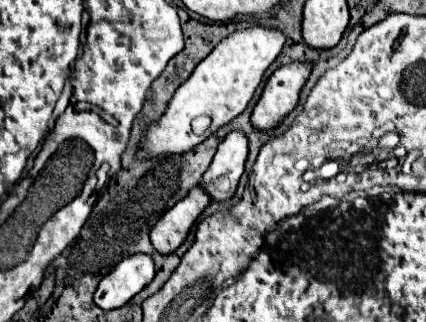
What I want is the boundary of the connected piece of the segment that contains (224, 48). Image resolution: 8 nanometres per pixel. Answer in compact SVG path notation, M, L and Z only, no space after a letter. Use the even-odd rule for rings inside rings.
M260 25L238 29L232 35L224 37L214 47L214 51L202 63L198 63L198 67L192 71L188 81L176 89L166 113L160 117L158 123L154 123L148 129L140 155L190 151L192 147L208 139L218 127L230 123L236 115L240 115L248 107L256 87L262 81L264 71L280 55L284 43L286 43L286 35L280 29L260 27ZM198 115L212 117L212 125L206 129L202 137L192 133L192 119Z

